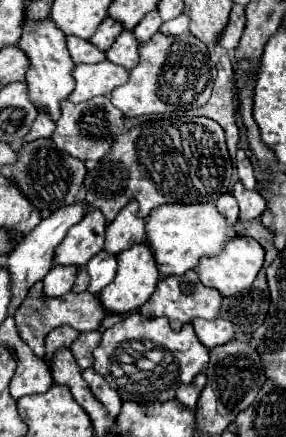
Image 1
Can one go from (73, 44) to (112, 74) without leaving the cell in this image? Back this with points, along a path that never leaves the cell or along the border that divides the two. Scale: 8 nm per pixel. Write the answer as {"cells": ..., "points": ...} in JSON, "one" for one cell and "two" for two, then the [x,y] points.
{"cells":"two","points":[[74,66],[81,64],[96,64],[107,60]]}

